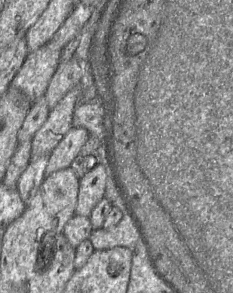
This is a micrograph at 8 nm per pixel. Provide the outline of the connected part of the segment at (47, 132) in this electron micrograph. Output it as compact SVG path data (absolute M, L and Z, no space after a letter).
M80 85L74 86L49 111L48 118L32 139L30 162L50 156L60 141L73 127L73 114L76 103L81 97Z

